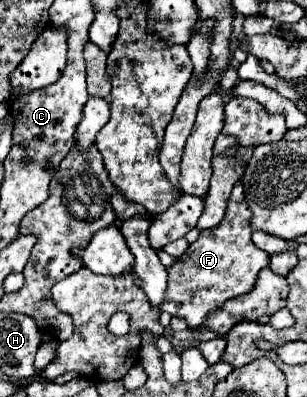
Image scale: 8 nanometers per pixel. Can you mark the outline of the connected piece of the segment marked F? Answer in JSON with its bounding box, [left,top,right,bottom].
[159,181,269,329]

